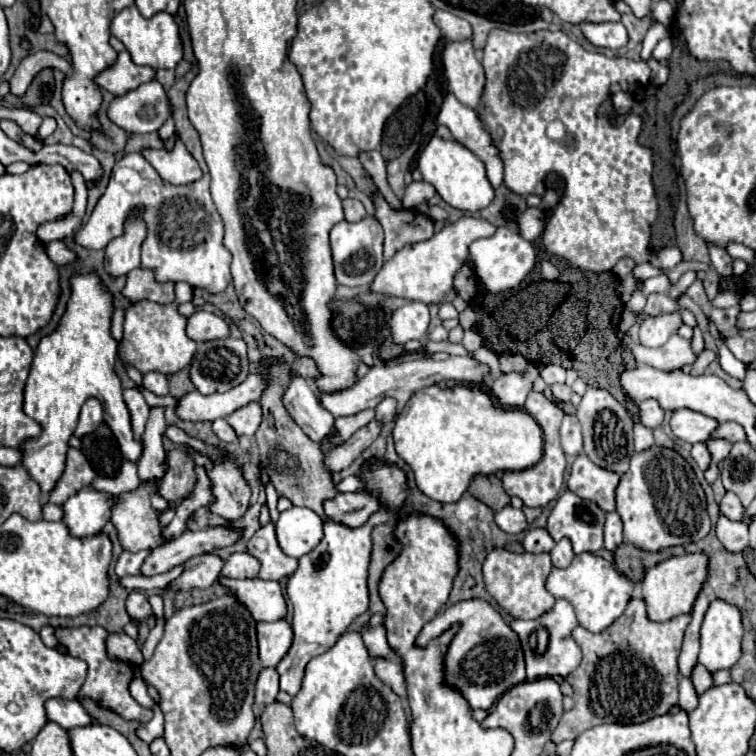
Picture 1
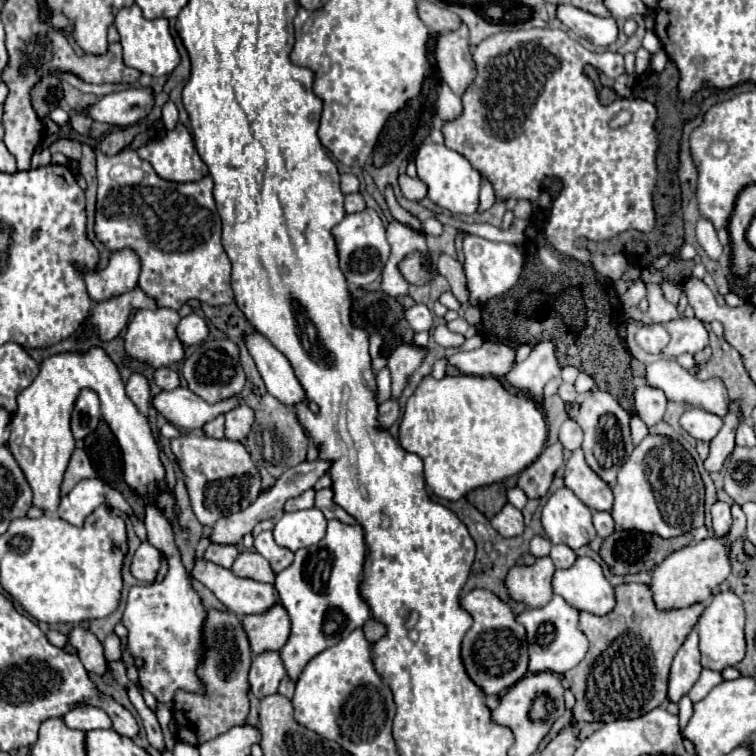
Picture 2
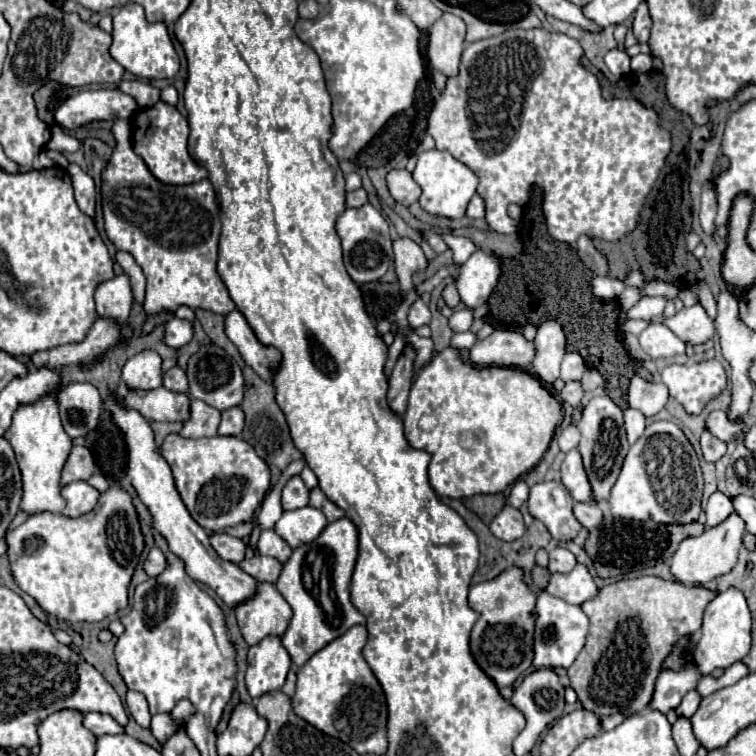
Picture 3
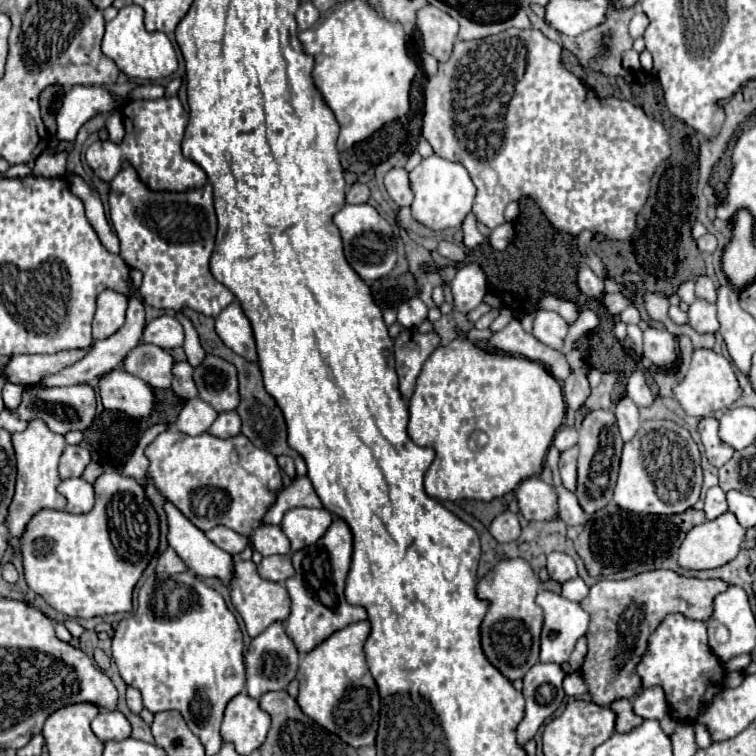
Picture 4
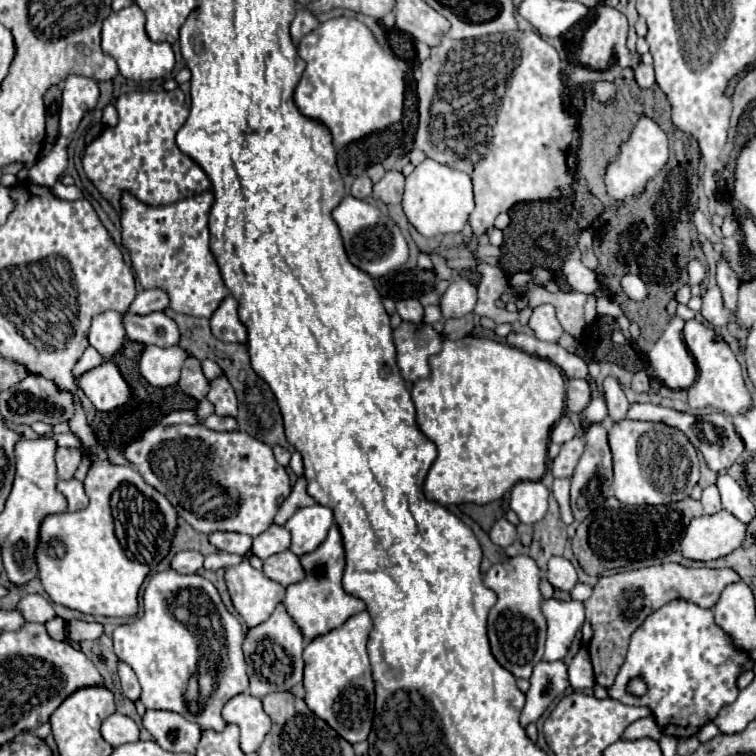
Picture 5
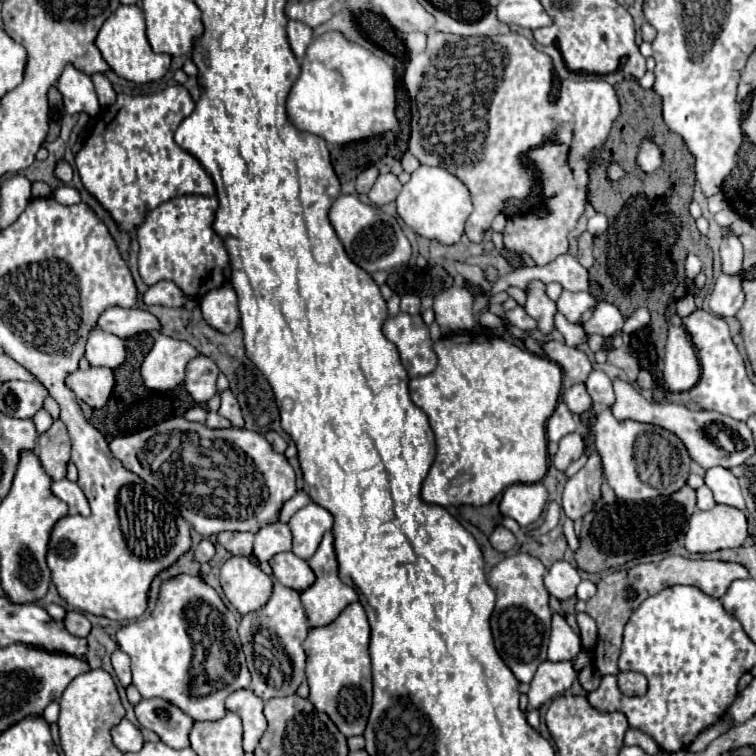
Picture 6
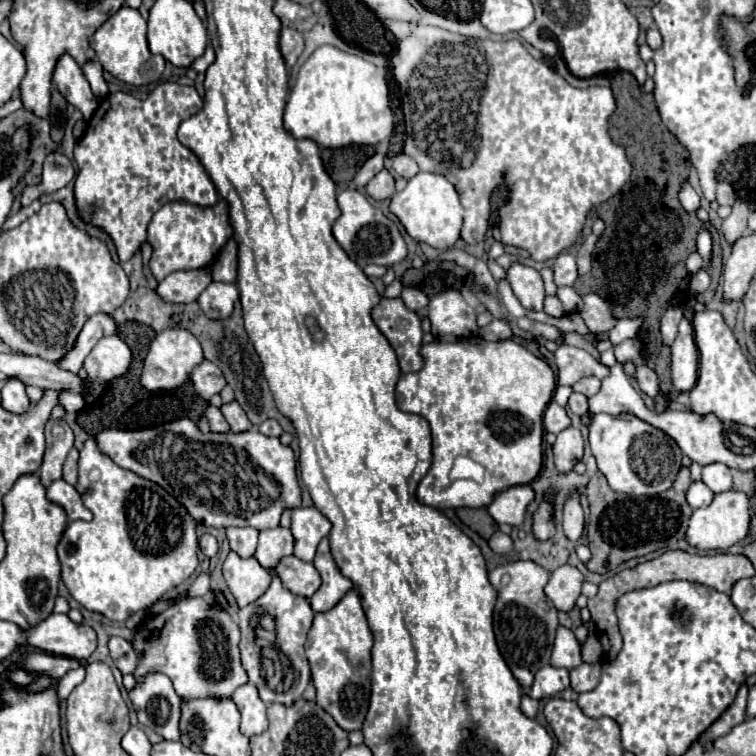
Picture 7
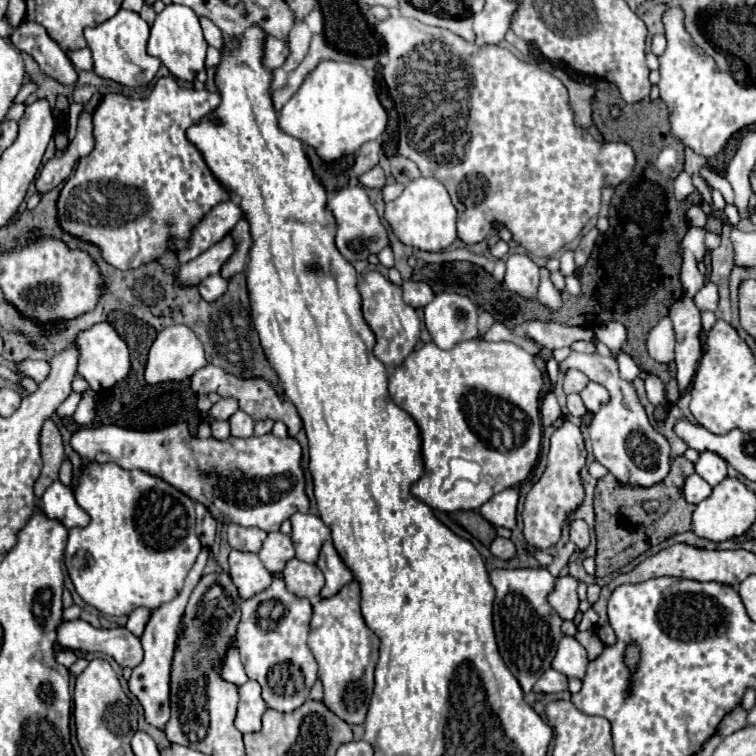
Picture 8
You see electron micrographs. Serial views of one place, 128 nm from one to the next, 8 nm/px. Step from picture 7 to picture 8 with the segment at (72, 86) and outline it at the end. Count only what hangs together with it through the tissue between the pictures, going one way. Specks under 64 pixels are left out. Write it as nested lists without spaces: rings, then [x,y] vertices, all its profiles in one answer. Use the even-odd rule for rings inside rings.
[[[24,18],[16,28],[12,28],[10,42],[16,46],[16,50],[30,54],[46,76],[68,86],[76,82],[76,70],[72,62],[68,60],[66,52],[48,36],[44,26]]]

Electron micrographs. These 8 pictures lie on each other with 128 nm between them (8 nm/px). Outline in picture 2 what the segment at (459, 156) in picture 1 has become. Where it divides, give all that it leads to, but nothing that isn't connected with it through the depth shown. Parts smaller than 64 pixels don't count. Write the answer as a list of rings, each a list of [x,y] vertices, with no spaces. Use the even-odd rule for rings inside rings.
[[[424,142],[416,154],[418,178],[428,186],[428,198],[440,208],[452,214],[474,214],[478,206],[480,192],[480,174],[470,166],[470,162],[458,152],[446,148],[444,144]]]

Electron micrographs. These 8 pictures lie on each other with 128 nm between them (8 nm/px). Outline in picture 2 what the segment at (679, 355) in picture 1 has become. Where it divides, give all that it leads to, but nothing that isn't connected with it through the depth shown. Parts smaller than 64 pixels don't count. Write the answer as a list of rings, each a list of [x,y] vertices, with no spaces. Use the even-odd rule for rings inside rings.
[[[680,316],[670,322],[662,322],[664,328],[670,332],[672,340],[664,350],[666,358],[676,358],[678,354],[696,354],[708,346],[708,330],[706,326],[696,318]]]

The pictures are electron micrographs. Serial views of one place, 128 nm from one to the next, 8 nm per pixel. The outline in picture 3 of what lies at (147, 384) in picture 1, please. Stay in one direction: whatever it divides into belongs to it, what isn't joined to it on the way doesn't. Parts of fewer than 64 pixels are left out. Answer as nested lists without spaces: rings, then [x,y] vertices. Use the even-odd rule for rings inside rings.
[[[174,366],[164,374],[164,388],[172,390],[176,394],[190,394],[188,378],[186,378],[186,374],[184,374],[184,370],[180,366]]]

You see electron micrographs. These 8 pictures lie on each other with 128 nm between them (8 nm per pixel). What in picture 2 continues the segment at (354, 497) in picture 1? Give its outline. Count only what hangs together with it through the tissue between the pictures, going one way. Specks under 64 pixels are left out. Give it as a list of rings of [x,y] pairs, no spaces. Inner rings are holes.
[[[326,488],[326,490],[318,490],[316,492],[316,508],[318,510],[326,510],[326,508],[332,508],[332,490]]]

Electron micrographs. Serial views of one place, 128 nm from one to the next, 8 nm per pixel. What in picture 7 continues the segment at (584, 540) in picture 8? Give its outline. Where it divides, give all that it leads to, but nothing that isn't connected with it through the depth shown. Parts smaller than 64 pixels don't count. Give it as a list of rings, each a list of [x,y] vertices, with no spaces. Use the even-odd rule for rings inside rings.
[[[576,494],[564,504],[562,528],[564,528],[564,534],[572,542],[578,542],[582,532],[584,532],[584,512],[582,512],[582,506],[578,504],[578,496]]]

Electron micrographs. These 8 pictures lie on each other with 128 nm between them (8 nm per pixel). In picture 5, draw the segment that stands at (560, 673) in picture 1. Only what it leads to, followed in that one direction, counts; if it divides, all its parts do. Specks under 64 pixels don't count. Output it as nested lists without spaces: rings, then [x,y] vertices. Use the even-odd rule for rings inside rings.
[[[552,598],[542,604],[542,614],[548,620],[548,640],[544,660],[546,662],[564,660],[576,632],[584,622],[584,604],[576,600],[560,602]]]

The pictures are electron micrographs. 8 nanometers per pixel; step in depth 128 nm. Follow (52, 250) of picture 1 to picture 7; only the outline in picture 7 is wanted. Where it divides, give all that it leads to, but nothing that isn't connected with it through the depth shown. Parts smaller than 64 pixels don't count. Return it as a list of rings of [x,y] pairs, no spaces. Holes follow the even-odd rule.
[[[116,334],[104,336],[88,354],[84,360],[84,368],[88,376],[96,382],[112,382],[114,378],[120,378],[126,374],[128,366],[132,362],[132,352],[124,340],[120,340]]]

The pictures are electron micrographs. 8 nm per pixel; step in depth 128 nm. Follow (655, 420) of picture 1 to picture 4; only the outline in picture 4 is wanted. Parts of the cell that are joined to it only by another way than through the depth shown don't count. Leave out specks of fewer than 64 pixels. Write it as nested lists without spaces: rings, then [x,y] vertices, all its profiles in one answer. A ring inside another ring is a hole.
[[[640,370],[632,372],[630,378],[628,378],[628,384],[626,384],[626,396],[630,396],[638,406],[650,406],[654,396],[646,384],[646,378]]]

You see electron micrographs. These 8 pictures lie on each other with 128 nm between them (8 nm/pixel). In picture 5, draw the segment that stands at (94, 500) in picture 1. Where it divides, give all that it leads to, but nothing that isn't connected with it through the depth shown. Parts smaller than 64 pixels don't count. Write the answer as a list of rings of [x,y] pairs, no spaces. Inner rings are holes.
[[[60,480],[58,482],[58,492],[62,492],[68,500],[68,512],[78,512],[88,506],[88,496],[84,494],[84,486],[80,480]]]

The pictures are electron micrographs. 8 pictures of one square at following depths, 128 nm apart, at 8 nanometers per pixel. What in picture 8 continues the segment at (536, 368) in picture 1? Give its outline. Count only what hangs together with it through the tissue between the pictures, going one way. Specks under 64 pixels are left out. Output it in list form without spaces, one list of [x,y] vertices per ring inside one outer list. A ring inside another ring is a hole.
[[[526,254],[508,256],[504,286],[516,294],[534,298],[538,292],[538,264]]]

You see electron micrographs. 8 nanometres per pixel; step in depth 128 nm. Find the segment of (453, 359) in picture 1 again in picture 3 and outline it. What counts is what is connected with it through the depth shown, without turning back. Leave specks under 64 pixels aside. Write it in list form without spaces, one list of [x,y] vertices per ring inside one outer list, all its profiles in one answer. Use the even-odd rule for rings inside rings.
[[[494,330],[470,348],[470,362],[476,366],[526,368],[534,356],[534,342],[526,340],[518,330]]]

